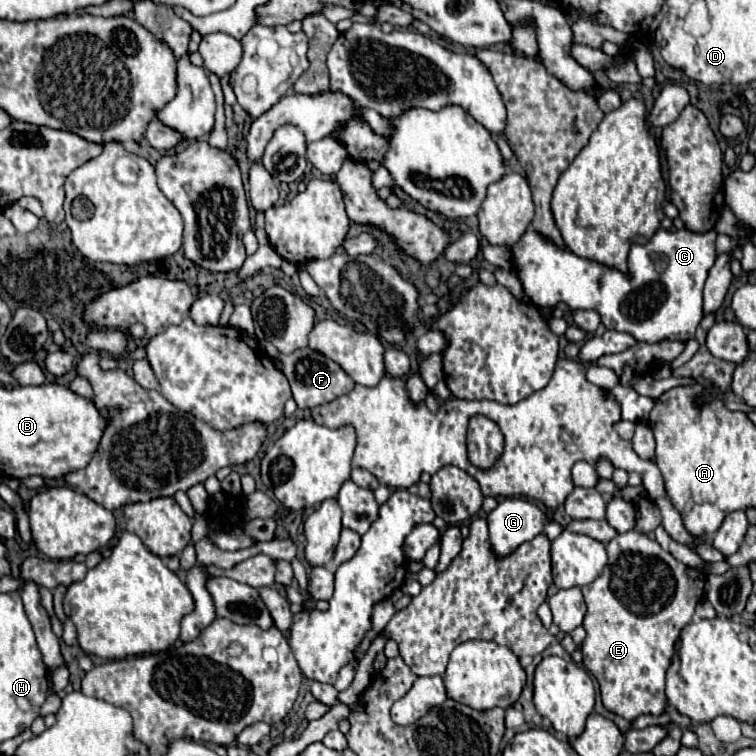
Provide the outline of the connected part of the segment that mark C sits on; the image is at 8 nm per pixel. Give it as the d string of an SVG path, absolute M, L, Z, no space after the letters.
M528 229L518 239L518 243L514 243L512 255L514 255L516 275L524 287L524 293L542 309L552 311L558 303L566 303L572 309L596 309L606 329L630 333L638 341L658 343L664 339L688 341L694 337L694 331L704 315L702 287L716 259L714 243L716 243L716 231L692 233L690 229L680 229L672 233L668 229L658 229L648 243L632 245L628 255L628 275L618 269L610 269L602 263L578 257L566 247L554 247L550 239L542 239L542 235L538 235L534 229Z

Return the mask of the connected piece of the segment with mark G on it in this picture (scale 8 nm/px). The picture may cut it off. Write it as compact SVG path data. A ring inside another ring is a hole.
M504 499L488 515L490 547L496 559L514 553L544 529L544 511L528 499Z

